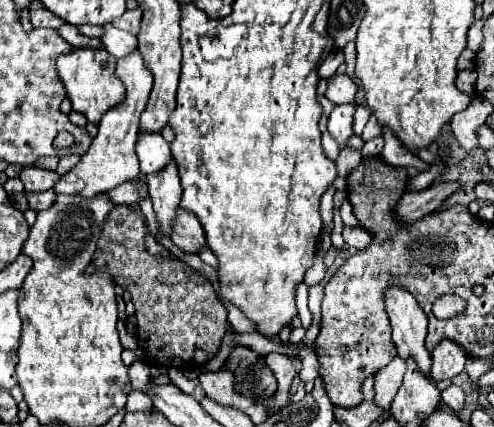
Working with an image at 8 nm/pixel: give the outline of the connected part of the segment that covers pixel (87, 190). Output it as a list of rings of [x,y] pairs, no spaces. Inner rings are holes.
[[[137,51],[119,59],[115,73],[125,85],[123,105],[115,105],[115,109],[109,109],[103,115],[103,119],[99,121],[99,133],[93,139],[89,151],[81,157],[81,161],[75,165],[75,169],[71,169],[67,175],[63,175],[59,179],[59,183],[55,185],[53,191],[57,195],[59,193],[67,193],[67,195],[79,193],[81,197],[95,197],[95,195],[111,191],[113,187],[117,187],[125,181],[133,181],[139,177],[135,141],[139,135],[139,117],[147,105],[147,97],[153,87],[153,77],[151,77],[151,71],[145,69],[143,57]]]

